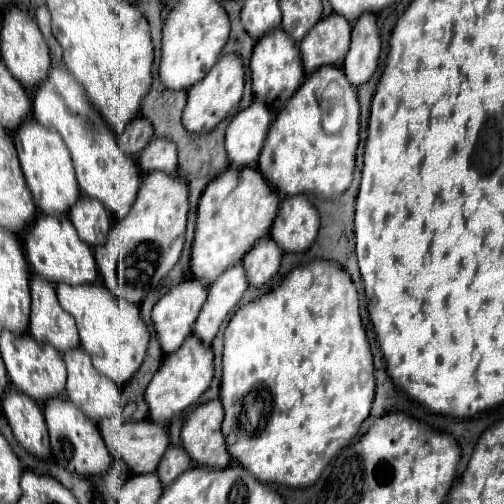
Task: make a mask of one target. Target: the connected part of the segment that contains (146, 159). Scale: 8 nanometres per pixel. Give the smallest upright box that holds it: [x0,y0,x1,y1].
[138,137,178,173]

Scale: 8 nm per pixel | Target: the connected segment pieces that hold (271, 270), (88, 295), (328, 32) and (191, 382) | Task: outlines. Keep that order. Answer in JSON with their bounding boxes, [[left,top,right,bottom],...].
[[242,237,280,287],[56,283,150,387],[300,13,352,73],[146,335,214,425]]

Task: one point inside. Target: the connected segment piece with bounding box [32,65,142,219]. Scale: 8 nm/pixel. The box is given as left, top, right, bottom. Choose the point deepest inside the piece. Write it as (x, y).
(103, 173)

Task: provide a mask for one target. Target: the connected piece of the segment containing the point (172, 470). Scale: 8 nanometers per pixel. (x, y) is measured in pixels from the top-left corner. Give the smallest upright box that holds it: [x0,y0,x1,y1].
[156,447,192,487]

